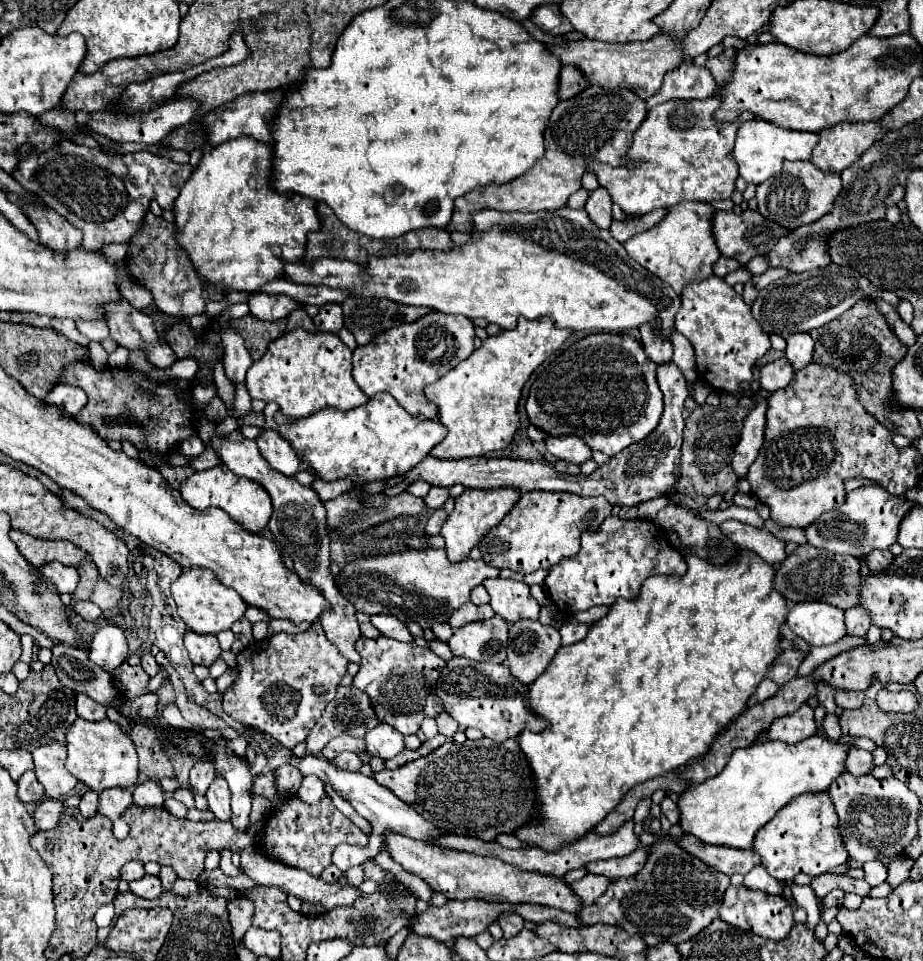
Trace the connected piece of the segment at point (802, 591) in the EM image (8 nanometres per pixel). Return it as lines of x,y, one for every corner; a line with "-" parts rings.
810,543
798,545
798,549
788,555
774,577
774,589
782,593
790,603
802,601
824,601
840,609
852,609
860,605
860,559
854,555
834,555
832,551
812,547

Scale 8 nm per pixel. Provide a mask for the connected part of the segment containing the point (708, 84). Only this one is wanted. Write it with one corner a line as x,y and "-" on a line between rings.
692,61
682,63
678,71
670,71
664,77
662,89
646,99
646,107
666,103
670,99
706,99
716,93
716,83
712,83
712,75
708,75
706,67
696,67

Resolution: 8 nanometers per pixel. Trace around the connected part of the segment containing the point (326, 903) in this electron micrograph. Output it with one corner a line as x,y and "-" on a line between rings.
248,847
246,851
240,851
240,867
242,871
254,879
258,885
262,887
278,887
282,889
286,895
296,895
298,899
302,901
310,901
310,903
318,903
326,909
334,909
334,907
342,907
342,905
354,905
360,897
364,897
364,893
360,893
358,887
352,887
352,885
338,885
338,883
324,883
322,879
318,877
312,877
308,875
306,871
300,871
296,867
288,867
284,863
276,863
264,855
258,853
256,847

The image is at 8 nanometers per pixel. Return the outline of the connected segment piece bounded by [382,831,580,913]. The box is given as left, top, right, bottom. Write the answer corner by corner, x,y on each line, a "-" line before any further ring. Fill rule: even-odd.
384,831
388,855
408,873
424,879
434,891
444,893
448,899
484,899
496,903
536,903
546,907
556,907
562,911
578,911
576,899
572,899
572,891
562,879
552,879
548,875
532,875
520,871
518,867
508,867
508,863
492,857
478,857
464,851
454,851
446,847
438,847
424,841
406,839
394,831

